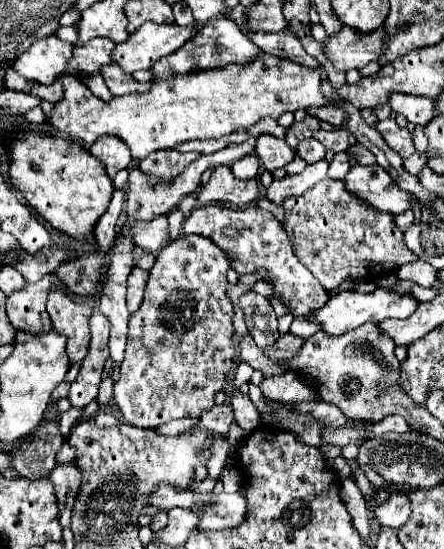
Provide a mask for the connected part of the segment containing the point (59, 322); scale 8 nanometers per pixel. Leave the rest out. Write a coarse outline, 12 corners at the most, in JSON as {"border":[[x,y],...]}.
{"border":[[51,290],[47,312],[69,342],[71,362],[87,356],[91,306]]}

